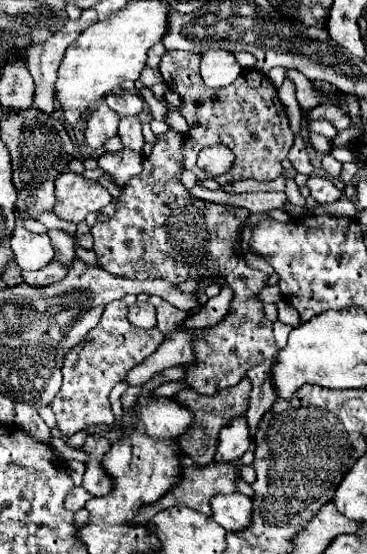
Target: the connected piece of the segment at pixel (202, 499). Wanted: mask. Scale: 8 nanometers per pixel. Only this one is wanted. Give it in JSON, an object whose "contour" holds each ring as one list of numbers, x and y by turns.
{"contour":[[228,463,184,467,184,479,180,479,180,483,176,483,176,487,172,487,172,491,164,495,164,499,158,499,156,503,144,507,144,511,140,511,138,521,148,523,158,511,168,509,172,505,186,505,210,517,210,497,216,493,232,493,236,477,238,471]]}

